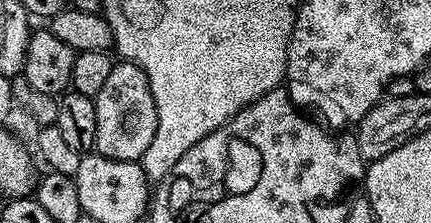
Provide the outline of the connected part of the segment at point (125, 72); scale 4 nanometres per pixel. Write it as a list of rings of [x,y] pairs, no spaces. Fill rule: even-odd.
[[[128,62],[114,63],[103,90],[95,98],[95,142],[96,155],[112,160],[140,161],[151,146],[157,129],[155,98],[151,94],[149,79],[144,70]]]

